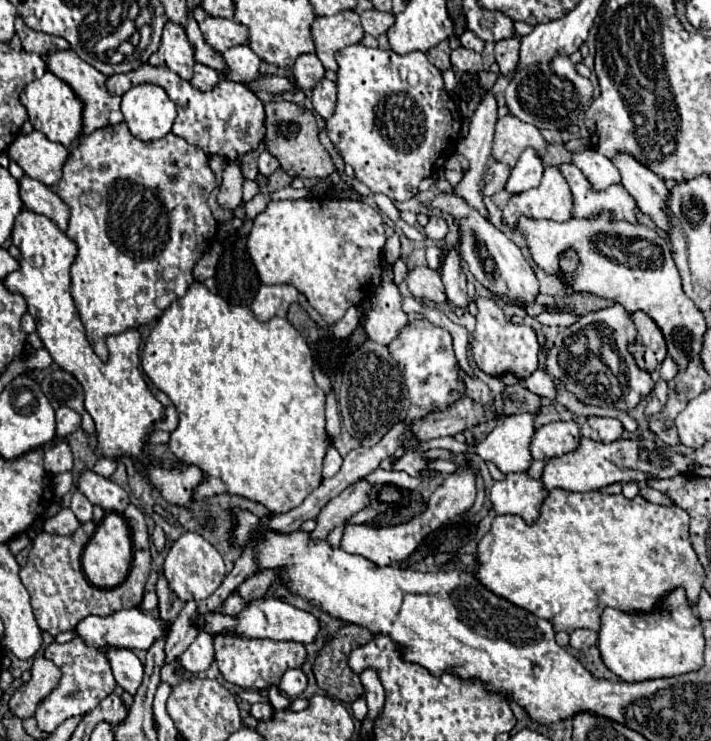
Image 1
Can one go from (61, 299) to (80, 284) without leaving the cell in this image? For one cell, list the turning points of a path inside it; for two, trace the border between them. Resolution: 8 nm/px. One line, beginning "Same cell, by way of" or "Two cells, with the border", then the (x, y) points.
Two cells, with the border (66, 232), (78, 247), (77, 256), (70, 268), (71, 295), (73, 296), (76, 308), (79, 310), (81, 321), (86, 329), (87, 339), (91, 345)

